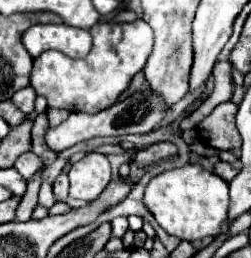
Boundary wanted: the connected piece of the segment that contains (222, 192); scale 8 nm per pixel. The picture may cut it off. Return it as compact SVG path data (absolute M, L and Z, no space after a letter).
M188 163L184 167L162 171L152 177L144 189L144 205L168 235L184 241L214 237L220 231L220 225L226 221L228 183L206 171L202 165Z

